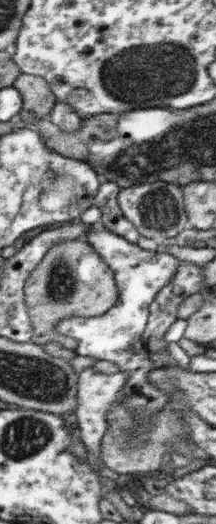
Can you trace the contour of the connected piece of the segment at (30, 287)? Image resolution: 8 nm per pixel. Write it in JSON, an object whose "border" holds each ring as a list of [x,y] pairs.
{"border":[[[86,240],[56,243],[43,256],[38,267],[26,279],[25,303],[32,322],[32,341],[58,341],[70,349],[70,337],[56,333],[56,324],[66,317],[97,317],[107,313],[118,300],[113,271]]]}

